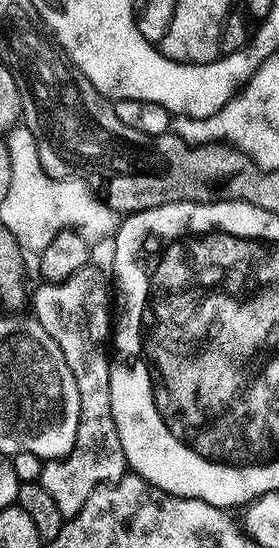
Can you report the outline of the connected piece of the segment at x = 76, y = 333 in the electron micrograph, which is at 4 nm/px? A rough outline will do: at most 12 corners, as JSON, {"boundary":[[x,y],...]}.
{"boundary":[[96,265],[40,282],[33,317],[81,397],[75,448],[39,484],[64,520],[128,474]]}

